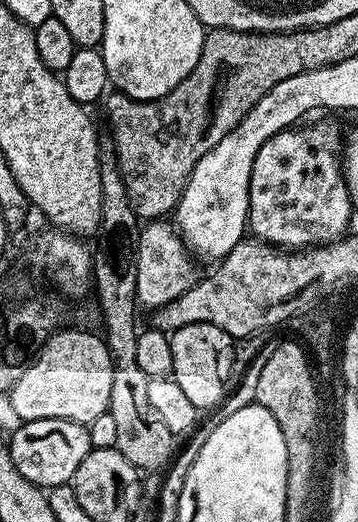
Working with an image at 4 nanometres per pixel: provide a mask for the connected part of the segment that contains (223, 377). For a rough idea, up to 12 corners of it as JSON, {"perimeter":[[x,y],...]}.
{"perimeter":[[217,324],[170,331],[173,377],[200,412],[229,393],[236,339]]}

